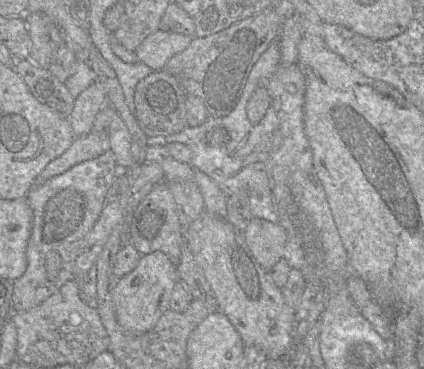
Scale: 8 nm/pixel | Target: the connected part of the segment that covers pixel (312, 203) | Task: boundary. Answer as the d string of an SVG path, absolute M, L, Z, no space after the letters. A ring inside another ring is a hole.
M273 42L254 64L242 95L230 114L223 117L208 116L200 126L187 126L176 134L151 141L186 145L191 150L190 165L210 177L226 197L246 192L253 218L266 220L285 229L287 239L283 259L290 269L301 271L305 279L307 265L317 266L324 261L331 271L347 274L347 281L353 271L324 188L315 173L312 150L304 131L305 88L305 77L300 67L296 63L282 65L278 43ZM258 87L268 91L271 104L263 119L258 124L252 124L247 117L247 104ZM217 127L227 130L229 140L222 146L212 147L207 145L205 136Z

